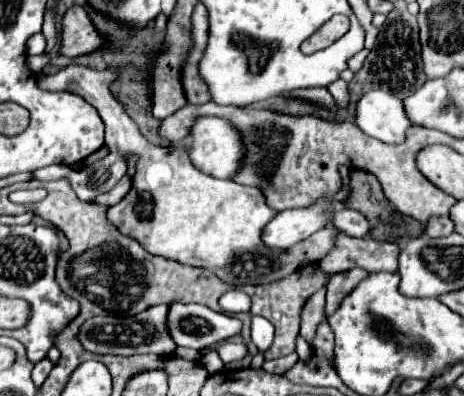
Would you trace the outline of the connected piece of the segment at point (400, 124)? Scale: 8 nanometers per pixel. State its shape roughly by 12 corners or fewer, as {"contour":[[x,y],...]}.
{"contour":[[376,89],[356,101],[356,125],[402,143],[412,123],[400,99]]}

